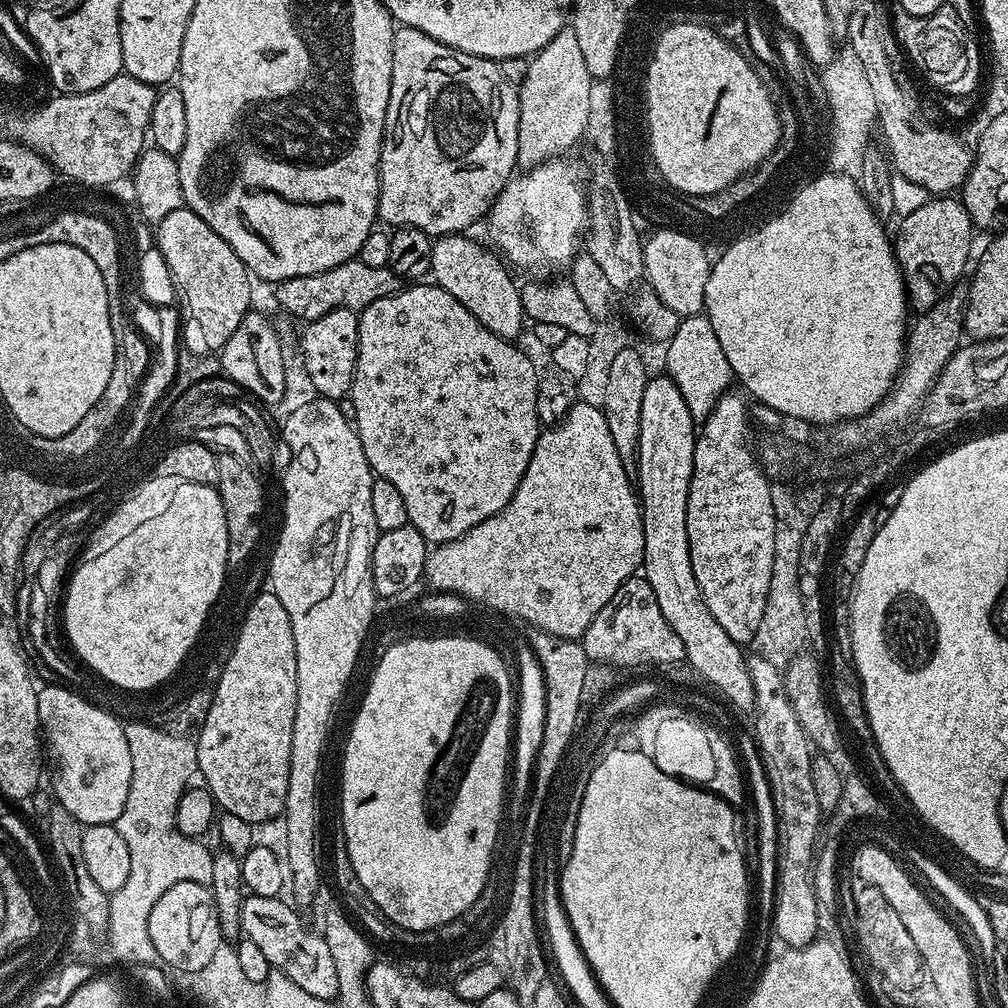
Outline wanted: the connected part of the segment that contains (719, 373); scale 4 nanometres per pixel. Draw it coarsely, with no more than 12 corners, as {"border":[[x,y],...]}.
{"border":[[707,315],[667,341],[667,375],[702,422],[734,382]]}

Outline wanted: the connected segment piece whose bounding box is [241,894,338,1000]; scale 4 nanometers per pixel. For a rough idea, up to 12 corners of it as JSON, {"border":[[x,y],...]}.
{"border":[[247,895],[243,935],[306,994],[334,1000],[330,946],[281,897]]}

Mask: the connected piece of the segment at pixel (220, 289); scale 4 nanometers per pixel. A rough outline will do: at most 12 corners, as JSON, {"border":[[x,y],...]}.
{"border":[[187,206],[155,225],[208,350],[253,307],[248,267]]}

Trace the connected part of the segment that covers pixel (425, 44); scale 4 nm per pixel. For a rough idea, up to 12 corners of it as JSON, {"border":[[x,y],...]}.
{"border":[[396,28],[377,217],[463,233],[518,168],[499,63]]}

